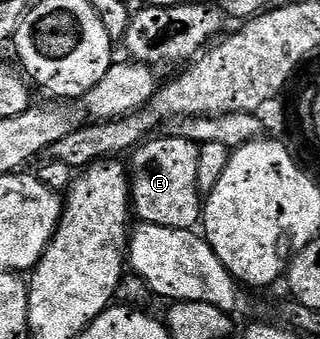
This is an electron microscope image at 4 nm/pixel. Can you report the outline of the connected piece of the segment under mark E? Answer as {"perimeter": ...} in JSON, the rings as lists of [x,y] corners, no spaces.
{"perimeter":[[[182,134],[155,139],[140,144],[130,157],[129,187],[134,215],[140,216],[138,219],[144,224],[194,229],[201,220],[201,193],[197,186],[200,145]]]}

